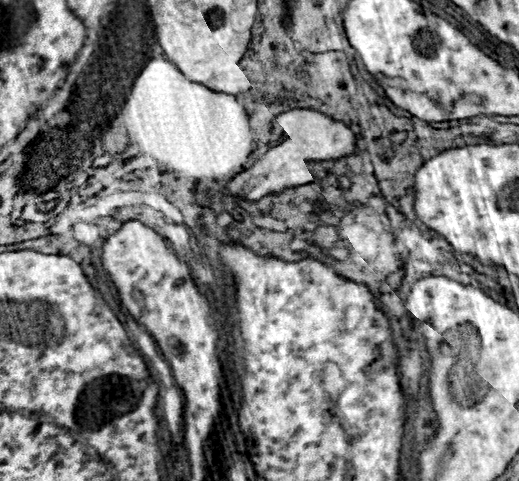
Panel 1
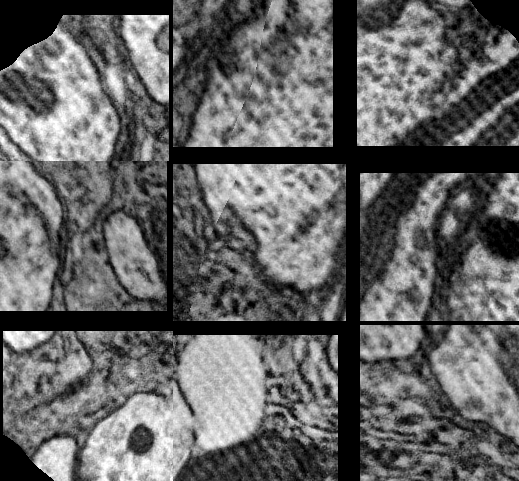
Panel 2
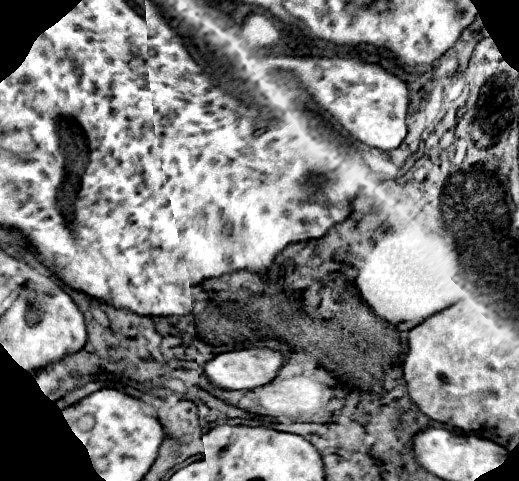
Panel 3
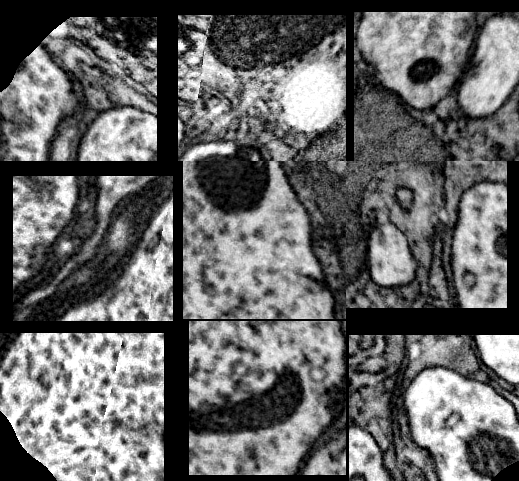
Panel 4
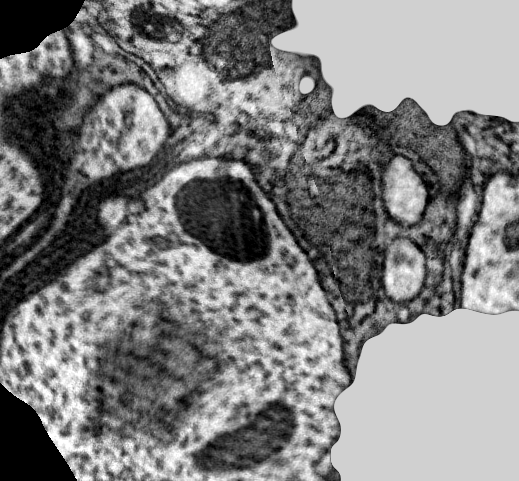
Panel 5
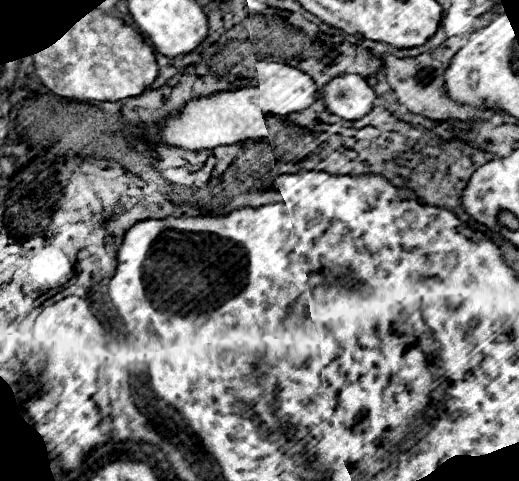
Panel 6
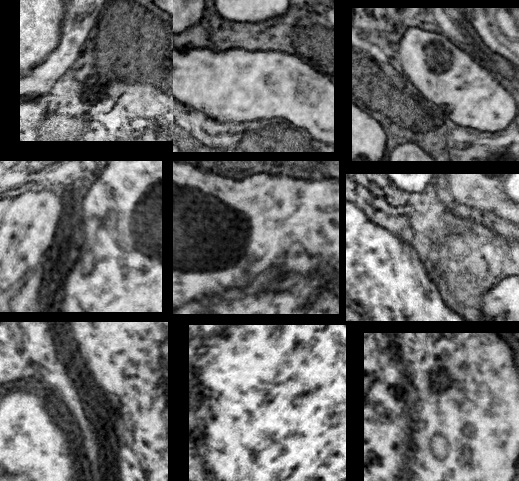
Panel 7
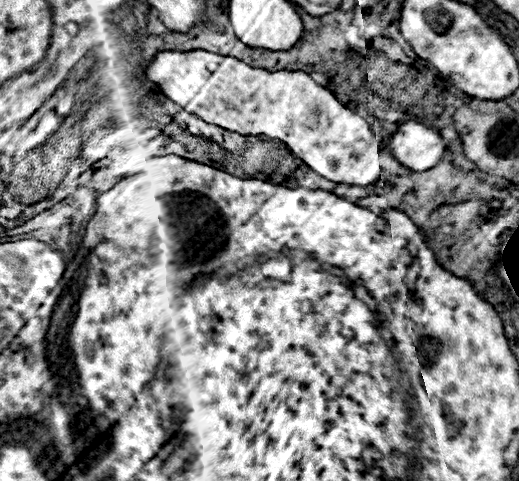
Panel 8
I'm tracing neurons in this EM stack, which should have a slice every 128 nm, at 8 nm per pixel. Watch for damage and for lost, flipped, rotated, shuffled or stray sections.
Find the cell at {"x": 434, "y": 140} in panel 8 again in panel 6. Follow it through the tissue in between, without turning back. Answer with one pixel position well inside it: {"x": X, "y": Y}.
{"x": 351, "y": 96}

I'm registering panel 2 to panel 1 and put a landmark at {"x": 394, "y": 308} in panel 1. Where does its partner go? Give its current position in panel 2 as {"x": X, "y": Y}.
{"x": 194, "y": 111}

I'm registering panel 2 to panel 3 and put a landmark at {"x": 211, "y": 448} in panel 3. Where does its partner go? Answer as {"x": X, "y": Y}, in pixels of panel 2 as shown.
{"x": 34, "y": 199}

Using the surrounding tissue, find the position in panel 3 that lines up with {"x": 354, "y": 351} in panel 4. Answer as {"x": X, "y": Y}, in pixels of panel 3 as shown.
{"x": 152, "y": 348}

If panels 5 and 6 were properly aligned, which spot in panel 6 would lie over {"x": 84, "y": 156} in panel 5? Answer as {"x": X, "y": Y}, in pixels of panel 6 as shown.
{"x": 115, "y": 386}

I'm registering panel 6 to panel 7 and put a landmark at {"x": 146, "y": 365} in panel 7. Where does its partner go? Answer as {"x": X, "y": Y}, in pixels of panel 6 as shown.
{"x": 215, "y": 406}

